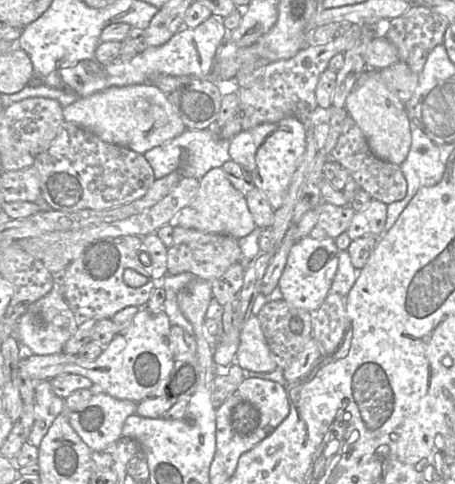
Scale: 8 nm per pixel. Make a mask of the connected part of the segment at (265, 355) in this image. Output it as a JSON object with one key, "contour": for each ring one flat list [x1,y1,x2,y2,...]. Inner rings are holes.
{"contour":[[248,316,240,329,235,363,244,370,273,372,278,369,257,316]]}

